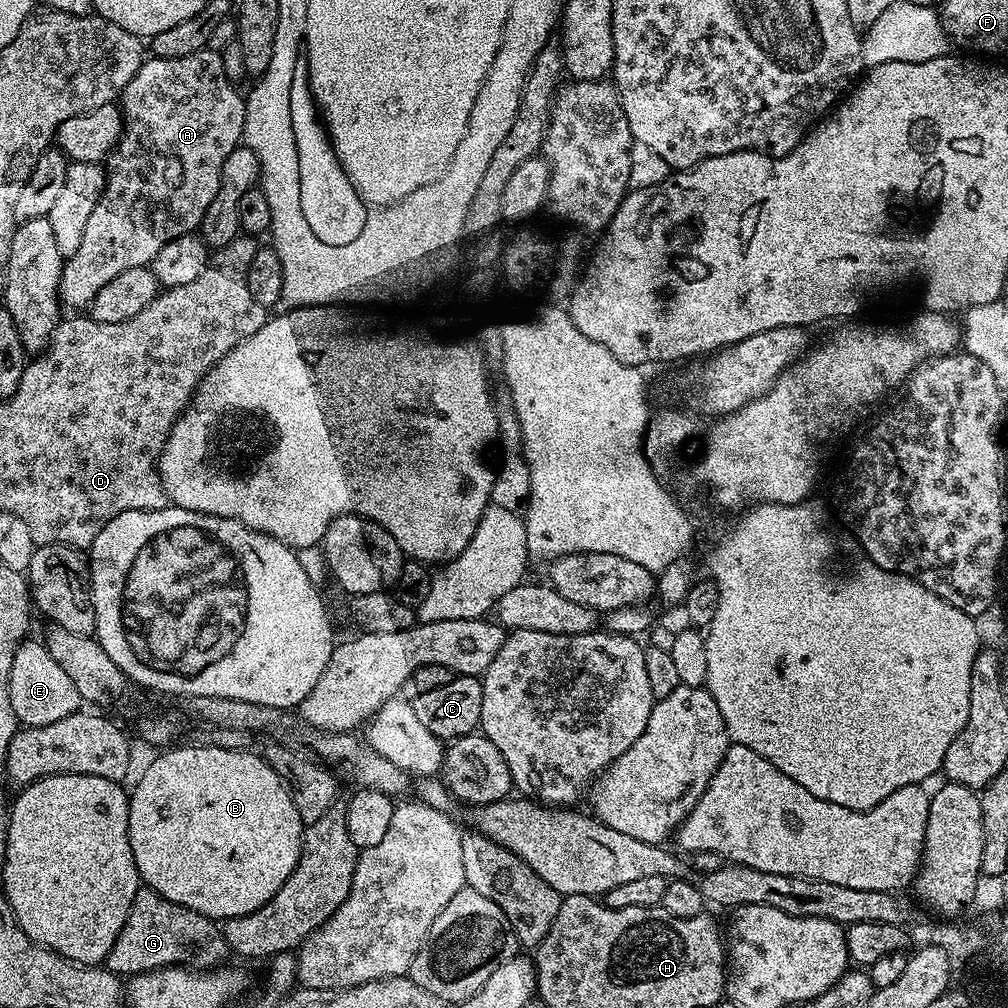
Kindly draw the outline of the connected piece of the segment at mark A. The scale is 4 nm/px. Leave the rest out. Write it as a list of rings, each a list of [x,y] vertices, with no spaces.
[[[209,47],[198,50],[194,54],[186,54],[186,58],[166,58],[165,60],[148,58],[140,65],[138,74],[130,78],[130,82],[118,97],[118,107],[124,113],[124,133],[106,161],[104,193],[98,198],[94,210],[90,210],[90,218],[86,218],[86,226],[82,230],[82,242],[78,242],[78,250],[64,261],[60,279],[60,303],[65,309],[87,309],[94,302],[94,296],[98,294],[98,290],[102,290],[102,286],[106,286],[106,282],[111,282],[117,274],[122,274],[122,270],[134,270],[151,265],[152,259],[158,254],[158,250],[162,250],[162,246],[166,246],[166,242],[195,233],[199,229],[210,202],[214,202],[214,194],[218,194],[222,166],[226,163],[230,150],[241,147],[244,139],[245,97],[236,88],[238,88],[237,85],[226,74],[221,53],[213,52]]]

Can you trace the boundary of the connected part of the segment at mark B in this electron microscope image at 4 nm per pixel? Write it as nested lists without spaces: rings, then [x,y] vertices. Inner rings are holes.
[[[207,743],[192,744],[189,748],[169,747],[161,756],[156,756],[144,768],[140,781],[130,788],[128,798],[128,837],[130,838],[130,850],[134,854],[134,866],[138,870],[143,887],[152,888],[162,898],[166,898],[175,904],[186,906],[203,916],[210,916],[217,922],[223,922],[250,914],[258,910],[290,878],[290,874],[296,869],[300,860],[300,841],[304,835],[305,825],[300,822],[298,810],[294,810],[294,802],[290,798],[288,788],[274,774],[274,770],[264,761],[263,755],[252,753],[252,750],[241,750],[239,748],[214,748]]]

